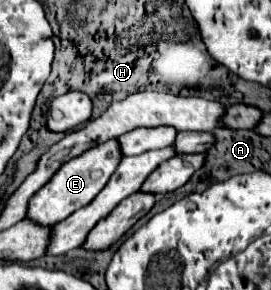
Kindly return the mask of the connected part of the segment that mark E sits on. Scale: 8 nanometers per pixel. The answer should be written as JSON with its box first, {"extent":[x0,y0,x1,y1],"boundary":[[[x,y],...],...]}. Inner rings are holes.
{"extent":[25,140,121,226],"boundary":[[[109,140],[105,144],[93,146],[85,154],[69,160],[55,172],[53,180],[49,180],[49,184],[45,184],[45,188],[41,188],[41,192],[37,192],[33,200],[29,200],[29,214],[25,218],[41,226],[53,226],[65,220],[69,214],[73,214],[81,206],[87,206],[103,190],[109,176],[119,166],[119,162],[121,162],[121,154],[117,148],[117,140]]]}

